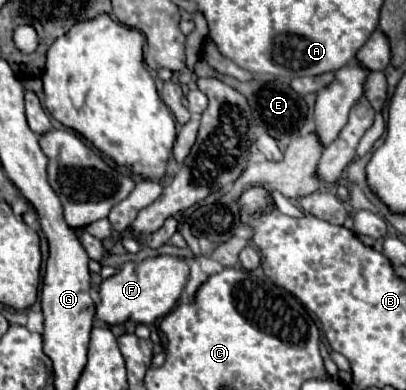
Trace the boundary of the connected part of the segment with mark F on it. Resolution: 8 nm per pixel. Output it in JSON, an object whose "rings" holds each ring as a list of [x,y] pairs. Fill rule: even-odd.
{"rings":[[[159,254],[143,262],[127,262],[115,276],[101,282],[101,302],[95,306],[95,316],[107,322],[109,326],[123,324],[129,318],[133,318],[133,322],[137,324],[151,324],[157,318],[169,314],[169,310],[173,310],[173,306],[181,298],[187,278],[189,264],[185,262],[185,258],[179,256]]]}

